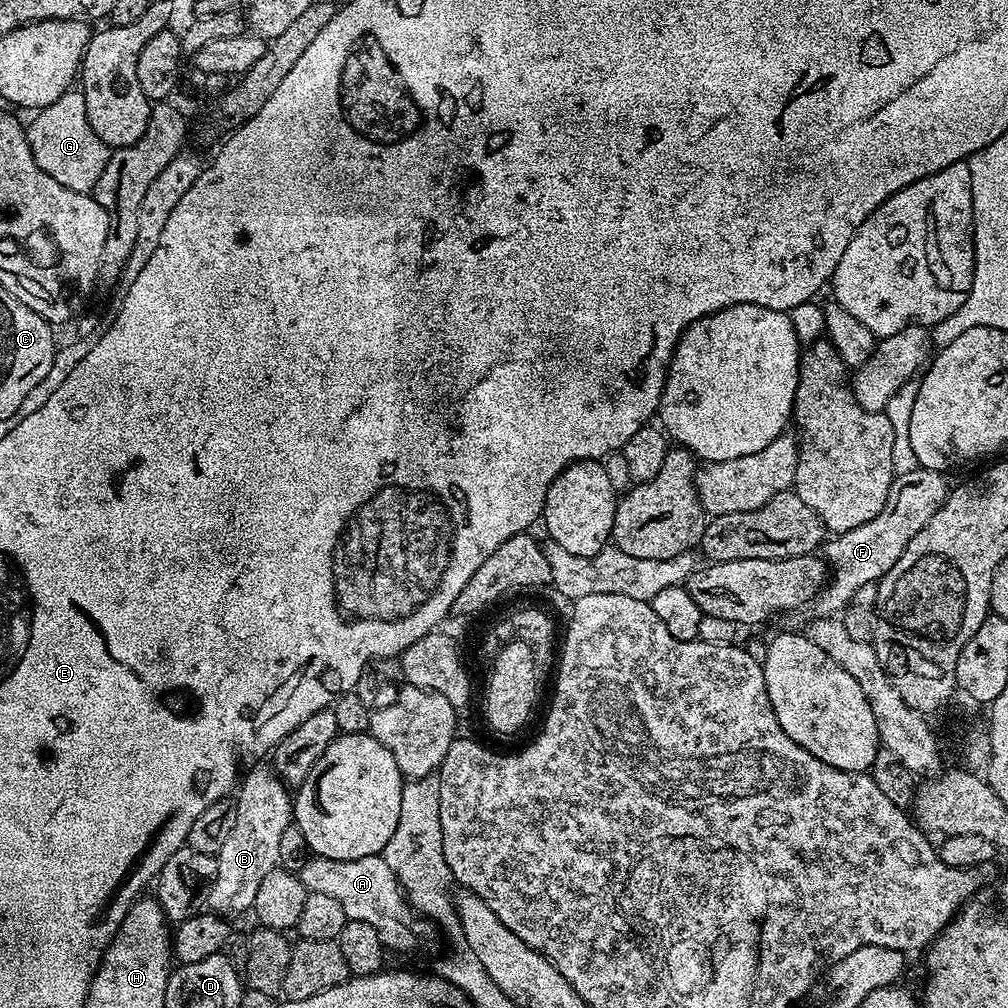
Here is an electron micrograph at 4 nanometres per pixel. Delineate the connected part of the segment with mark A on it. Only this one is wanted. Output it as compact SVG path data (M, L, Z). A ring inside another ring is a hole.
M383 855L354 858L353 860L335 860L312 856L298 873L300 881L308 893L327 894L342 905L342 910L350 920L367 922L378 930L385 949L396 952L416 952L419 948L428 948L438 936L438 928L427 916L420 915L404 898L404 892L396 880L394 870L386 866Z

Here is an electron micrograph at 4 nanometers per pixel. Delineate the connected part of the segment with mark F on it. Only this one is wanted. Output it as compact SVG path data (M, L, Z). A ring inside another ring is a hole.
M919 466L910 470L910 474L896 476L890 486L886 506L882 506L882 510L878 510L870 522L833 535L823 545L822 556L830 569L830 575L814 601L814 608L820 611L817 613L843 613L850 598L854 598L854 593L858 591L858 586L876 584L885 576L890 566L902 558L914 534L918 534L918 530L922 530L922 526L926 526L926 522L930 522L930 518L934 518L934 514L946 502L950 484L944 479L945 473Z

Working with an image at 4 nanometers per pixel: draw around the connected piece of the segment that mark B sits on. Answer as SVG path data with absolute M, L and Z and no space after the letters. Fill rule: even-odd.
M271 767L252 768L245 776L243 773L234 799L234 830L230 830L226 843L215 857L218 862L218 878L210 890L207 903L215 915L225 918L233 918L239 912L247 913L251 909L262 878L266 878L266 874L270 874L270 870L279 865L278 845L283 832L294 824L293 793Z

